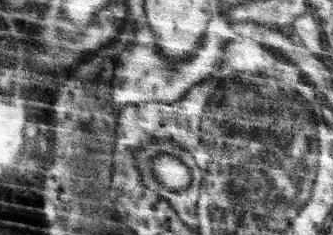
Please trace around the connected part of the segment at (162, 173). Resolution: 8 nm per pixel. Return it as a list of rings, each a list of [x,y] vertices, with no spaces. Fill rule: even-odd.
[[[165,152],[159,153],[157,157],[158,159],[154,158],[154,165],[152,165],[155,177],[154,181],[150,180],[151,185],[155,187],[156,181],[160,181],[164,187],[174,191],[190,185],[190,171],[186,165],[182,165],[174,157],[168,157]]]

